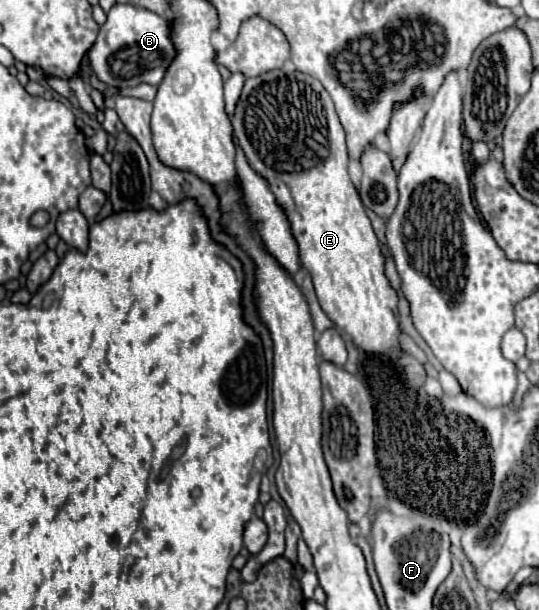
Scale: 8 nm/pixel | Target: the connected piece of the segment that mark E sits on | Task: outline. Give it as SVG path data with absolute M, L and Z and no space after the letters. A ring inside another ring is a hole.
M274 69L274 71L268 71L268 73L262 73L262 75L256 75L256 77L250 77L246 79L244 83L244 89L242 89L242 95L236 103L236 109L234 109L234 115L232 115L232 127L234 127L234 133L236 133L236 139L238 139L238 145L242 147L250 167L268 181L268 187L270 191L274 193L276 197L276 203L280 205L280 209L286 213L288 217L288 225L290 225L290 231L292 231L292 237L296 239L296 245L298 245L298 253L300 253L300 261L302 265L312 273L312 283L314 283L314 289L316 289L316 297L324 309L324 313L332 319L332 323L342 331L346 333L348 337L352 337L352 341L362 347L366 353L378 353L378 355L392 355L392 357L398 357L400 355L400 347L398 347L398 311L396 311L396 305L398 305L398 295L396 291L390 287L386 275L384 275L384 257L382 257L382 251L378 247L378 239L374 235L374 229L370 225L370 219L364 211L364 205L358 197L358 191L354 189L352 181L350 181L350 175L348 175L348 151L346 151L346 137L344 137L344 129L338 121L338 115L334 111L334 105L332 105L332 99L330 95L326 93L326 89L320 85L320 81L316 81L314 77L310 75L304 75L300 71L286 71L286 69ZM290 165L312 165L310 169L296 169L290 173Z

